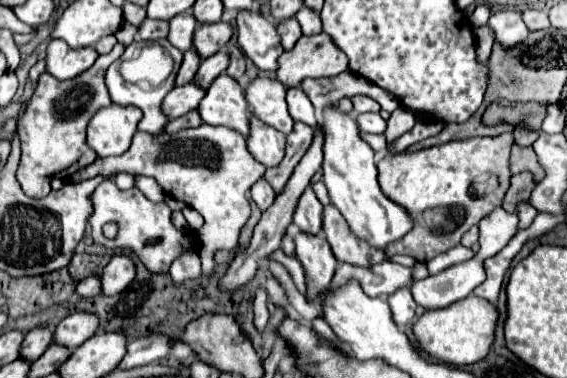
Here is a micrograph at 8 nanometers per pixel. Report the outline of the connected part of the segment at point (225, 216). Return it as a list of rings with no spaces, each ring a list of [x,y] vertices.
[[[201,124],[199,128],[185,128],[183,132],[177,132],[175,136],[163,132],[159,136],[147,136],[147,132],[137,132],[133,136],[133,144],[131,148],[123,154],[123,156],[109,156],[109,158],[97,158],[93,164],[85,166],[83,170],[79,170],[73,180],[87,180],[93,178],[97,174],[101,176],[109,176],[109,174],[119,174],[119,172],[127,172],[127,174],[141,174],[141,176],[151,176],[159,182],[159,186],[165,190],[167,196],[185,202],[187,206],[195,208],[203,218],[205,218],[205,226],[201,230],[197,230],[199,240],[203,242],[201,246],[201,262],[203,262],[203,276],[213,278],[215,276],[215,262],[213,262],[213,254],[217,250],[231,250],[237,246],[239,240],[239,232],[243,228],[243,224],[247,222],[249,214],[251,214],[251,206],[247,200],[247,190],[255,184],[255,180],[259,180],[259,176],[265,174],[263,164],[259,164],[247,150],[245,138],[239,136],[239,132],[231,130],[231,128],[223,128],[223,126],[207,126]]]

